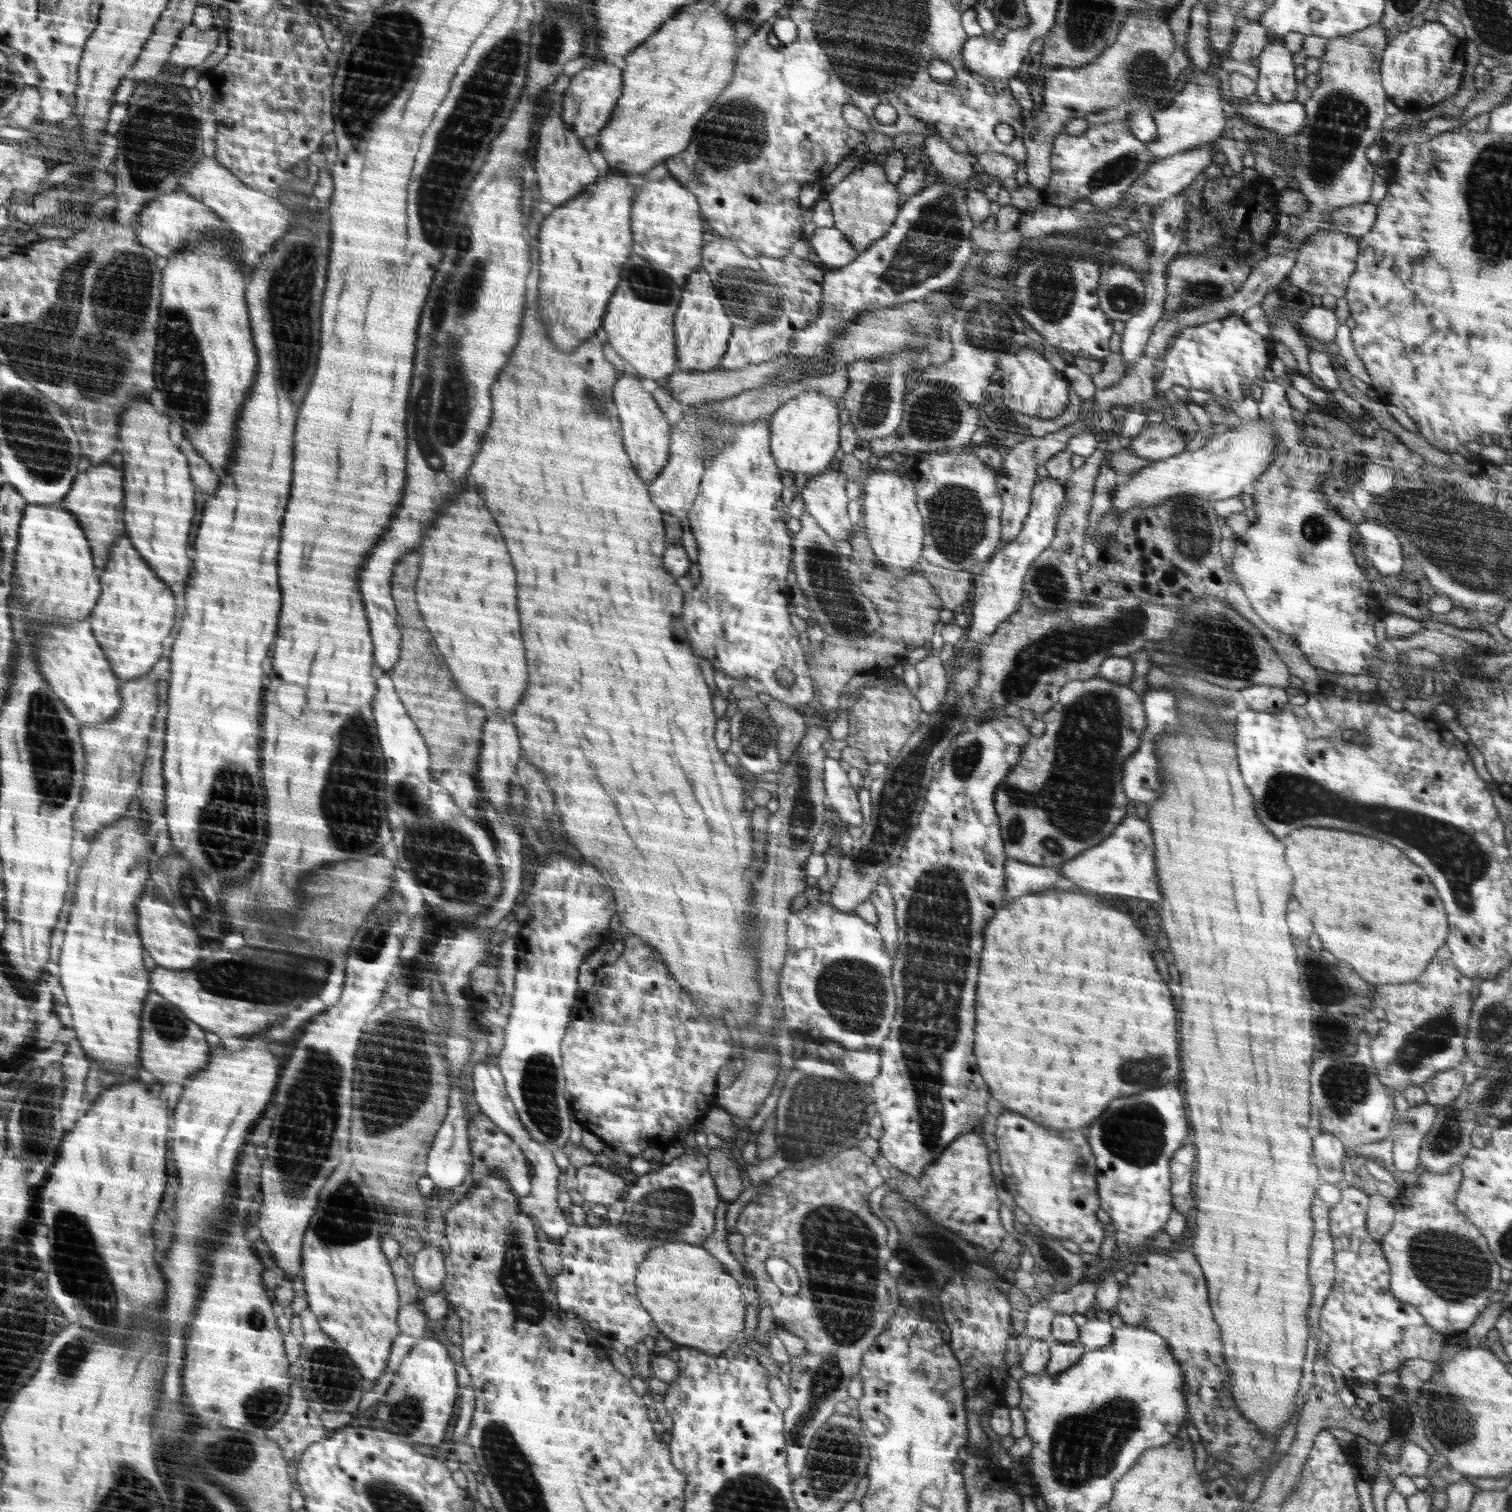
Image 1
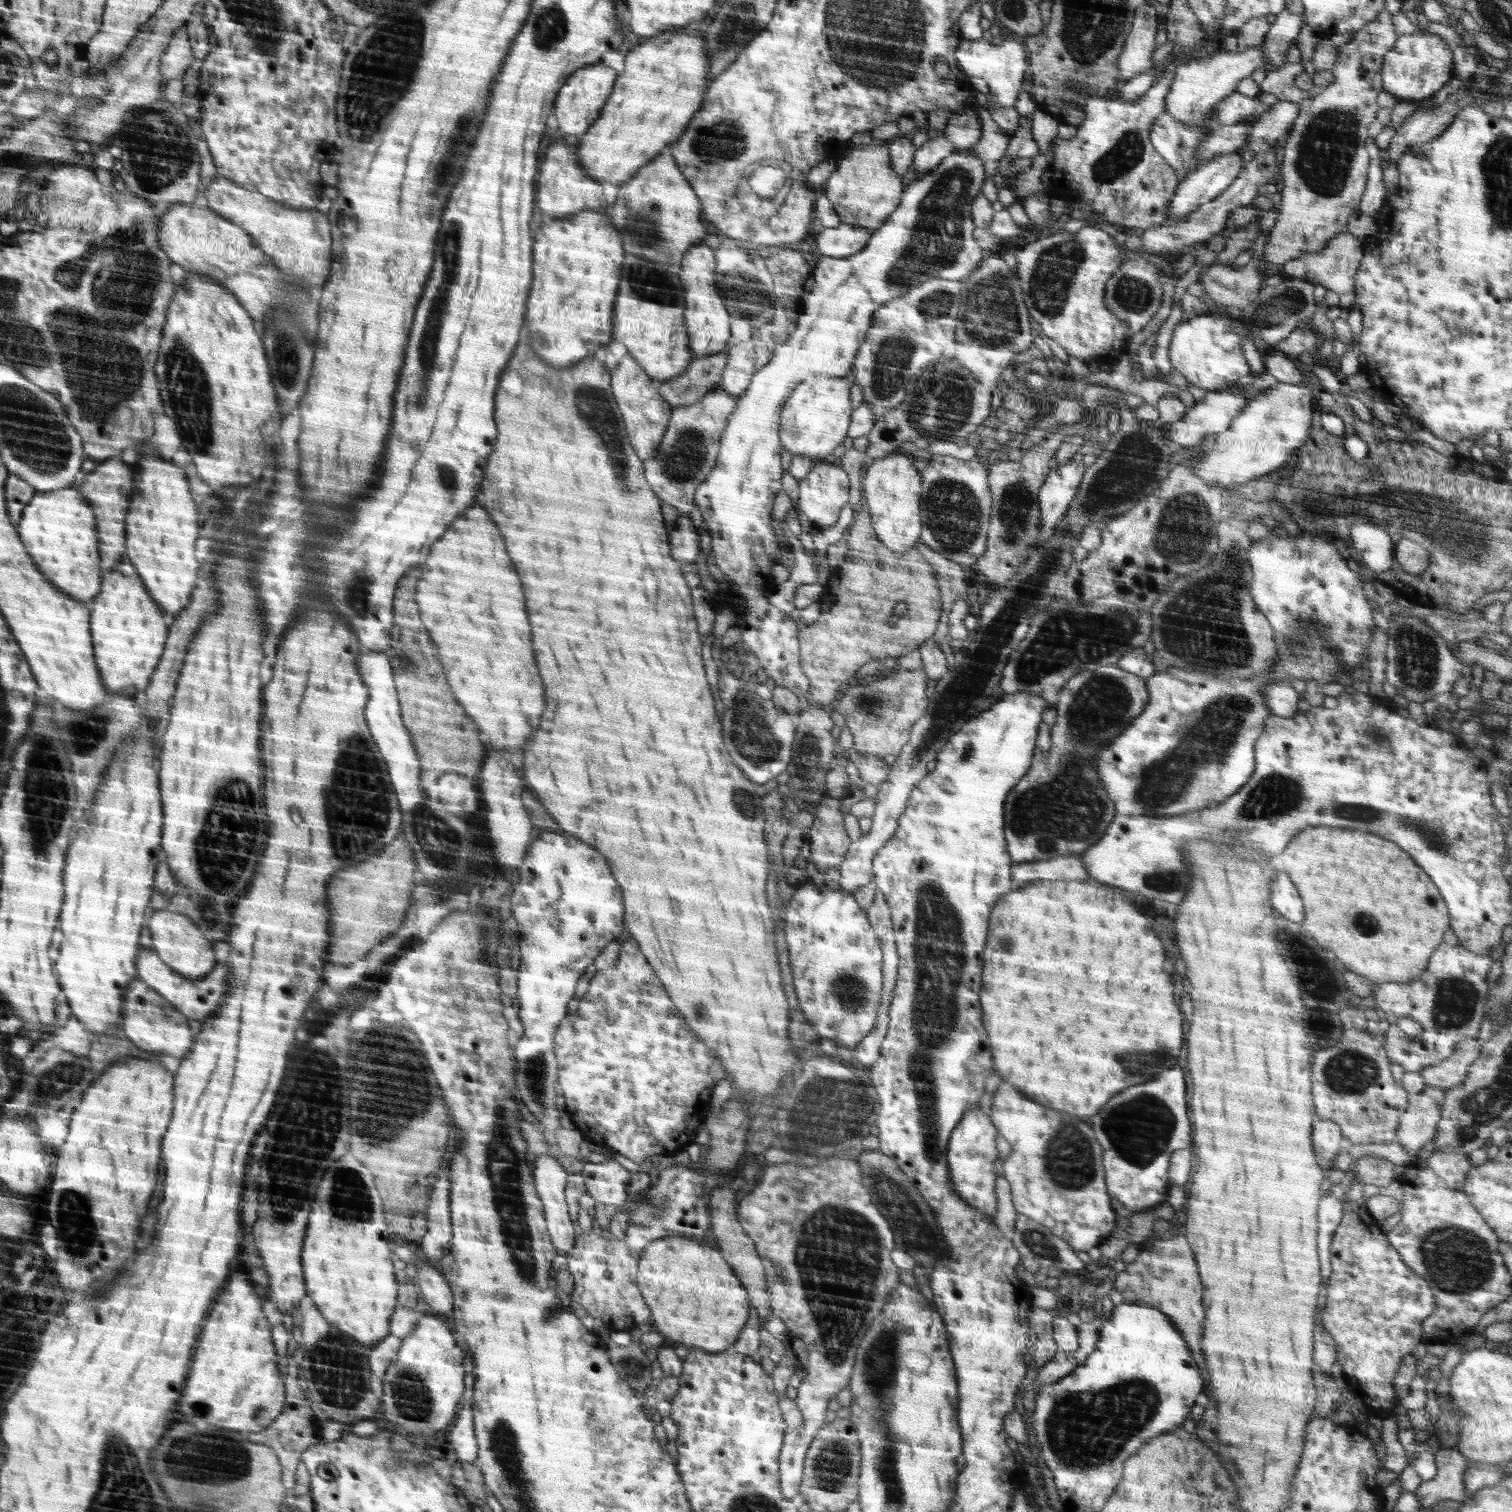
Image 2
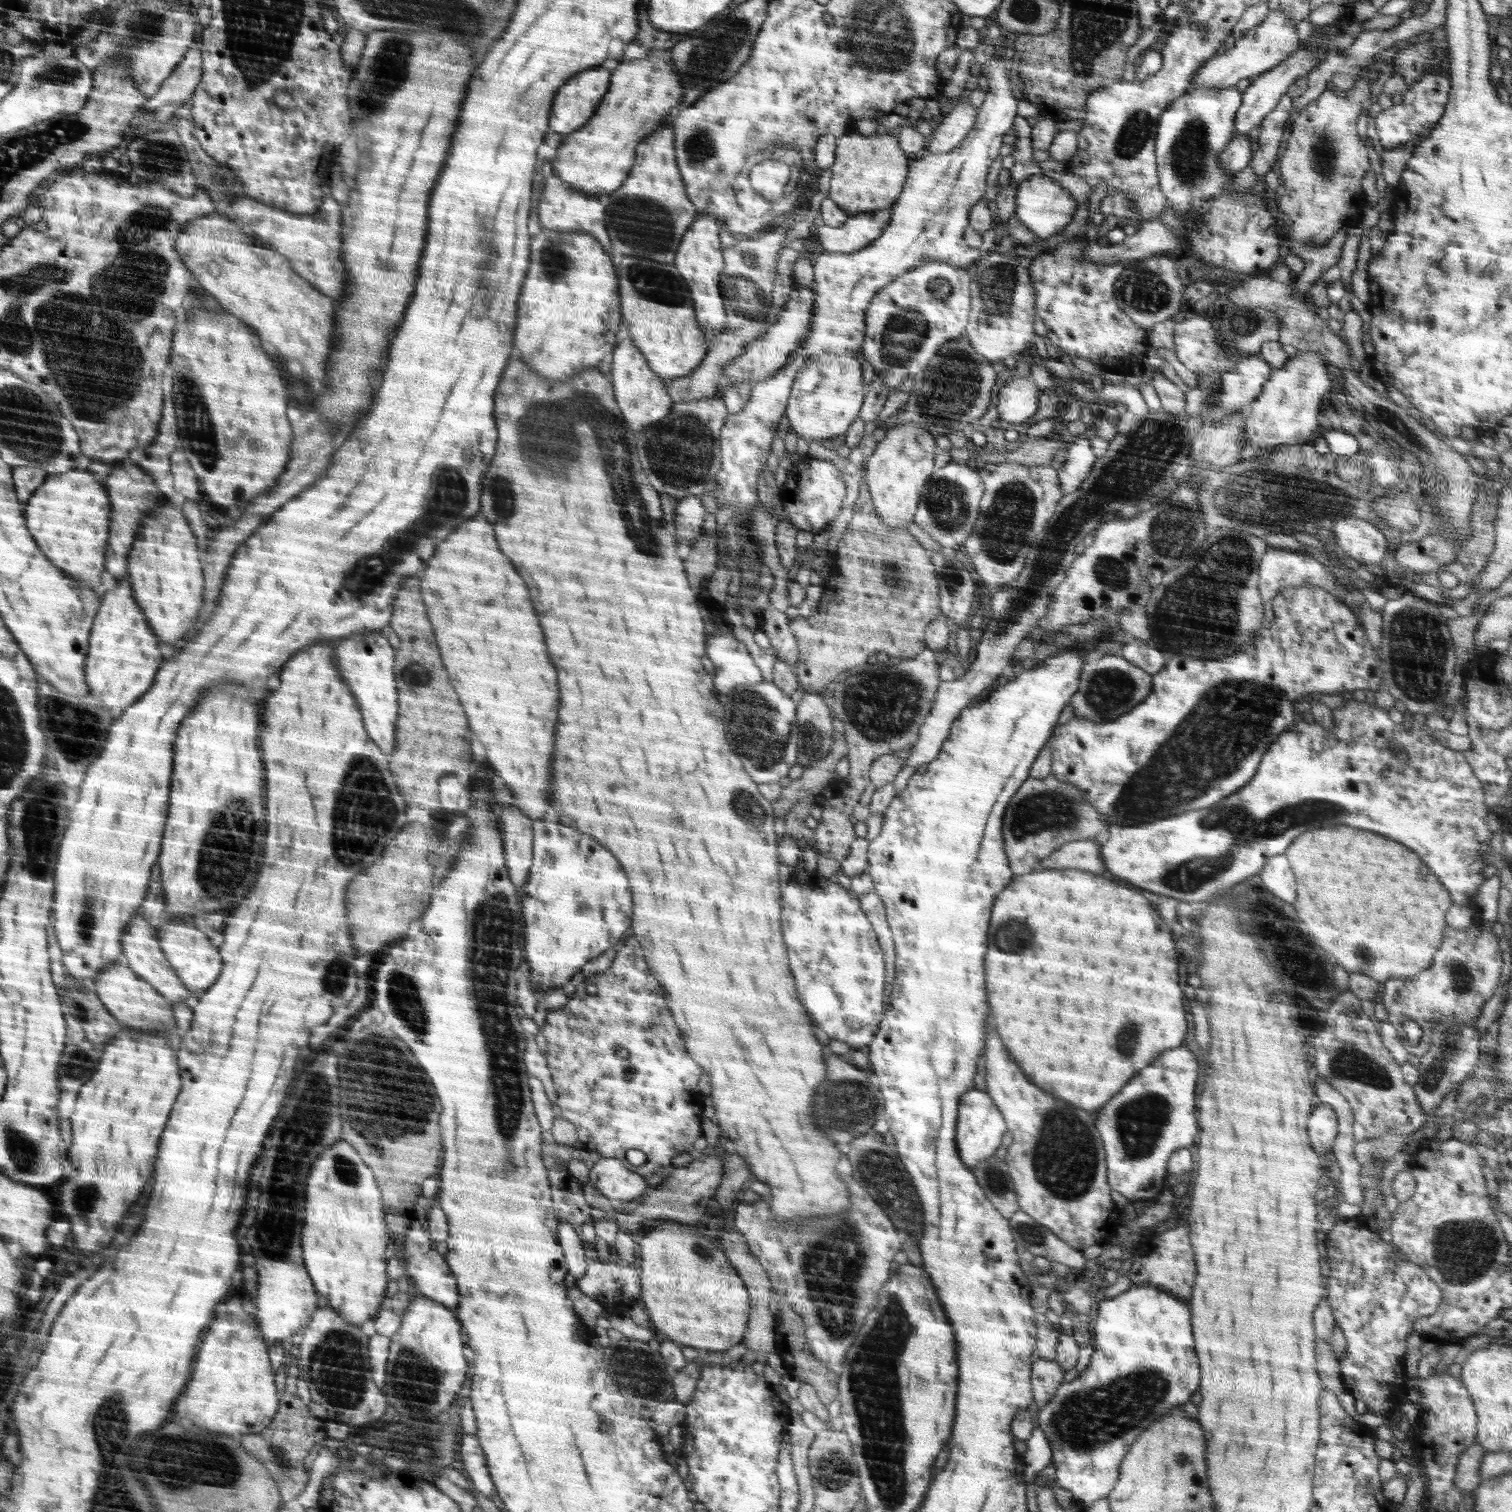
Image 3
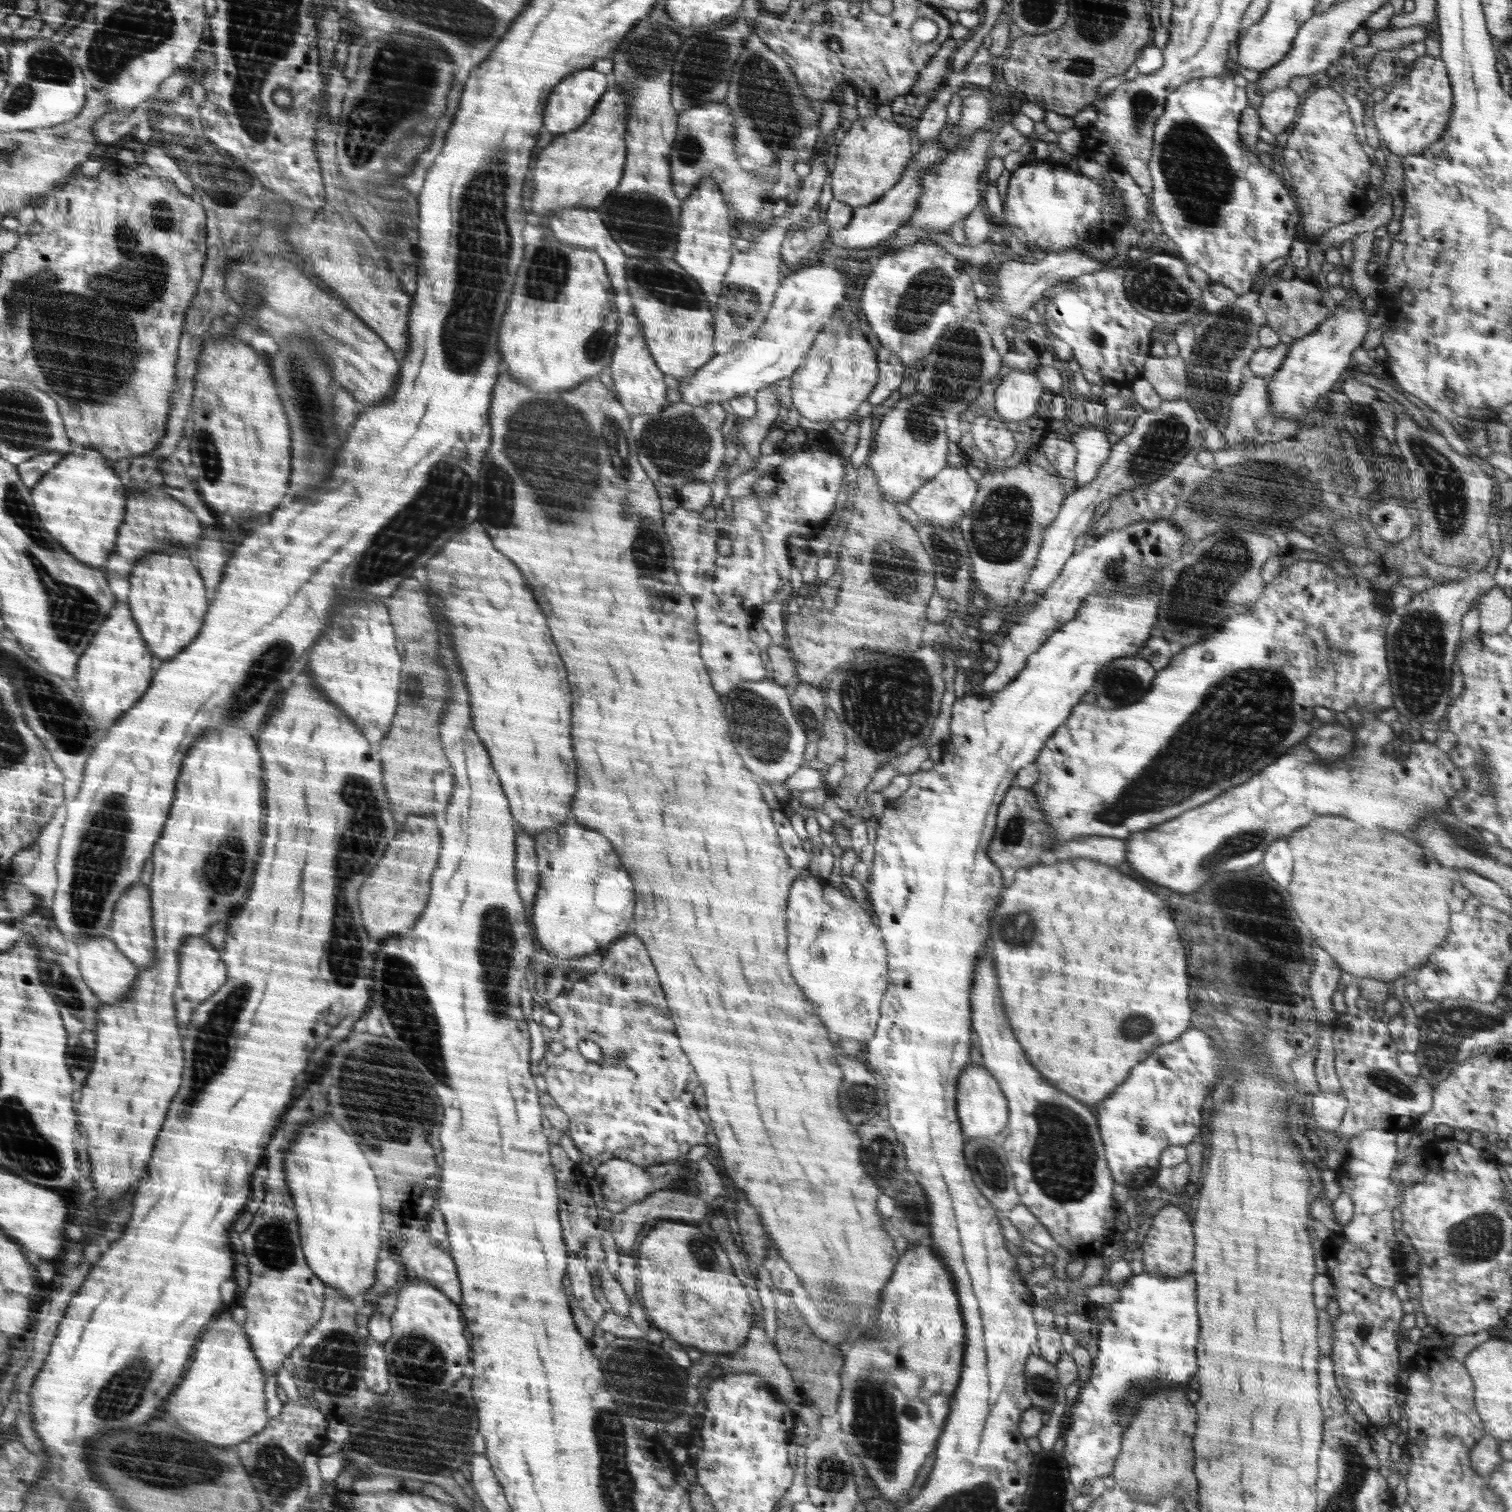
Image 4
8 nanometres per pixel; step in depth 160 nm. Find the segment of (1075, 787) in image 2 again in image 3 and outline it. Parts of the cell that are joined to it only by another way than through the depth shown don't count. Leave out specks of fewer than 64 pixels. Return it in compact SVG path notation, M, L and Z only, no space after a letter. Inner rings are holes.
M1120 653L1103 656L1083 666L1078 690L1068 705L1074 709L1075 718L1084 718L1094 724L1108 722L1130 713L1148 697L1151 688L1151 674L1128 662ZM1049 773L1045 778L1036 779L1028 777L1016 794L1012 796L1003 816L1002 838L1004 839L1005 853L1009 867L1015 875L1028 874L1042 862L1043 858L1050 856L1063 844L1076 840L1094 838L1098 834L1104 836L1109 829L1107 818L1103 817L1074 785L1068 781L1058 780L1054 774Z

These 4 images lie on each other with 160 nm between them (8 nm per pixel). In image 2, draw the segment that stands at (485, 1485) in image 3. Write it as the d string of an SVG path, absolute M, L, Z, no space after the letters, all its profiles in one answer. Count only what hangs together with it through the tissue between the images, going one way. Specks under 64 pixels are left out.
M465 1402L464 1406L461 1406L459 1417L450 1432L450 1442L455 1448L459 1461L474 1466L479 1448L475 1437L472 1409L473 1405L470 1403Z

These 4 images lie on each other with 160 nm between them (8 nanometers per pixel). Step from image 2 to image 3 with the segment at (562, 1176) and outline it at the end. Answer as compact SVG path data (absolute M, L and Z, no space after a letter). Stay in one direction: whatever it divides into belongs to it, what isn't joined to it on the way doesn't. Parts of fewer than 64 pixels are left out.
M559 1220L556 1231L573 1280L580 1278L586 1270L586 1256L578 1234L565 1220Z

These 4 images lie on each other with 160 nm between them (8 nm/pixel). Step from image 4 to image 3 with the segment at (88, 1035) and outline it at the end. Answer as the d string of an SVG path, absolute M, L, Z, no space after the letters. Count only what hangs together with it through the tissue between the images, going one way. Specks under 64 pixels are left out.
M88 1040L82 1044L67 1044L66 1054L62 1057L60 1071L60 1084L64 1092L74 1092L78 1098L84 1084L96 1072L96 1066L102 1058L100 1050L94 1050L93 1044Z

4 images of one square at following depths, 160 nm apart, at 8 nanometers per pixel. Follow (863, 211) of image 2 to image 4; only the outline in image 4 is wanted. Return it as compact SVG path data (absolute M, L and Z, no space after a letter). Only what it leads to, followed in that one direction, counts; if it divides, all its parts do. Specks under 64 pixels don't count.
M875 114L859 118L837 146L837 159L831 173L833 198L852 207L871 205L900 182L910 158L910 132L896 124L896 117L882 119Z

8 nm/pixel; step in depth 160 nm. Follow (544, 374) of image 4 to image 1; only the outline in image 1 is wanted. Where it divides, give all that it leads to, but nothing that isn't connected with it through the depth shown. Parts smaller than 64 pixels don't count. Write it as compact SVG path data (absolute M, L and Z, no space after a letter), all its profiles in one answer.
M609 170L607 176L600 178L594 185L588 186L586 194L582 192L580 198L568 201L564 205L555 207L550 216L544 218L539 235L535 241L540 258L540 282L538 282L538 304L542 314L548 322L548 336L558 346L556 350L572 352L589 340L588 336L596 334L598 326L602 324L602 316L606 312L608 300L620 282L622 264L632 253L631 210L634 198L634 186L628 184L628 175L620 171Z

